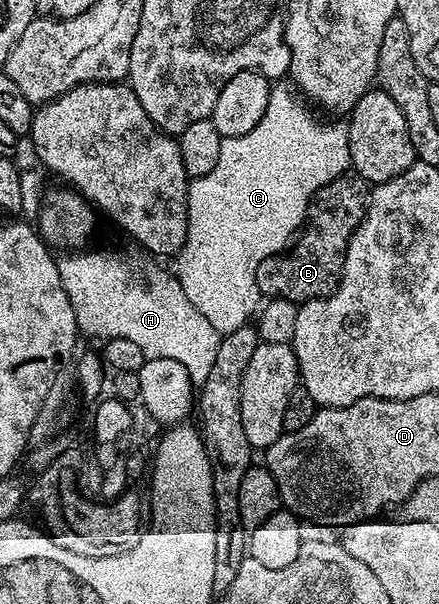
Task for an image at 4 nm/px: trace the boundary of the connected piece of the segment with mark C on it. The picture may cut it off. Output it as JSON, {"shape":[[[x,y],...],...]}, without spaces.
{"shape":[[[278,84],[271,89],[268,112],[264,112],[260,124],[256,124],[252,132],[222,139],[216,168],[212,168],[208,176],[193,179],[188,192],[188,226],[228,226],[230,230],[242,230],[248,226],[248,242],[262,252],[260,261],[275,257],[287,249],[286,238],[293,239],[299,233],[300,224],[307,221],[308,211],[318,191],[334,178],[342,177],[350,166],[350,132],[347,123],[338,120],[335,126],[321,126],[314,119],[315,111],[289,85],[282,85],[286,84]]]}

